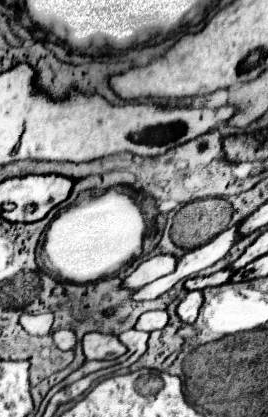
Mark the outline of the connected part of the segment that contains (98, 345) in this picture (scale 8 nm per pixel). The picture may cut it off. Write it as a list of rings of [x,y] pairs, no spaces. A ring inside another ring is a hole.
[[[90,332],[82,338],[86,360],[116,360],[126,352],[126,346],[114,334]]]

